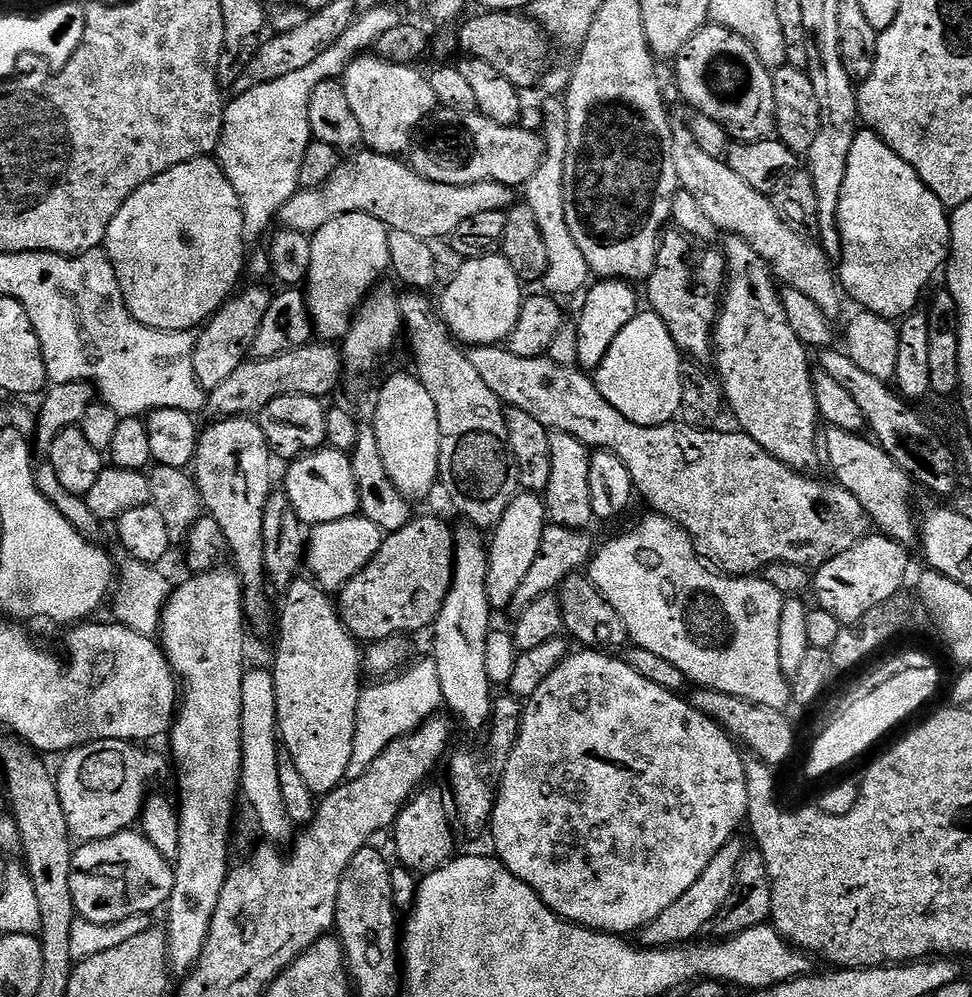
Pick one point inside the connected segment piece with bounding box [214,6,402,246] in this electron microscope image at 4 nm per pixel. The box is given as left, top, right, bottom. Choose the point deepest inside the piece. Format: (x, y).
(266, 133)

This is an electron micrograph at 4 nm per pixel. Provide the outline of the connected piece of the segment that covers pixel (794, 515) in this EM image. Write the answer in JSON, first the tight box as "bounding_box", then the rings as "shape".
{"bounding_box":[468,346,870,576],"shape":[[[476,346],[468,352],[468,357],[470,362],[474,362],[478,375],[482,377],[482,382],[486,382],[486,386],[490,386],[490,390],[494,390],[494,394],[499,398],[501,404],[508,408],[526,410],[526,414],[531,414],[534,418],[538,418],[538,422],[542,422],[542,426],[546,426],[553,432],[570,434],[588,445],[589,449],[607,450],[618,454],[618,458],[622,458],[622,466],[626,466],[626,470],[630,470],[633,489],[639,495],[640,492],[644,495],[645,502],[652,507],[649,509],[655,515],[665,516],[668,520],[672,520],[680,525],[692,540],[692,545],[696,547],[696,555],[721,573],[730,576],[755,576],[763,573],[764,568],[774,562],[819,566],[825,564],[830,558],[850,550],[850,546],[854,546],[858,541],[863,540],[869,531],[870,524],[864,515],[862,502],[858,502],[858,498],[854,498],[854,494],[850,494],[850,490],[846,490],[838,483],[829,482],[828,485],[824,485],[822,481],[815,480],[815,475],[796,472],[790,466],[778,462],[778,458],[774,458],[766,450],[762,450],[762,446],[758,446],[758,442],[754,442],[754,438],[750,438],[745,432],[739,430],[733,430],[733,432],[712,432],[716,430],[693,428],[691,424],[683,422],[655,425],[652,428],[650,426],[635,425],[634,422],[630,422],[626,415],[616,410],[602,396],[595,379],[587,371],[581,370],[576,366],[570,368],[558,366],[558,362],[548,359],[547,355],[542,355],[538,358],[518,358],[518,354],[508,351],[507,347],[504,346]]]}

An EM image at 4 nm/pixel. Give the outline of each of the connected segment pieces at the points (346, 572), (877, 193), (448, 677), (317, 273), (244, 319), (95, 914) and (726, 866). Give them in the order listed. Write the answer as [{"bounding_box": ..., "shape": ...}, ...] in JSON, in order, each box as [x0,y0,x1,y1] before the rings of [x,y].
[{"bounding_box":[306,514,385,594],"shape":[[[362,514],[342,518],[338,522],[326,522],[315,525],[306,536],[306,568],[318,581],[321,588],[329,594],[339,593],[344,585],[354,578],[378,554],[385,533],[374,522],[370,522]]]},{"bounding_box":[838,130,952,322],"shape":[[[871,130],[857,131],[854,138],[854,146],[850,146],[850,162],[846,162],[846,182],[842,182],[842,198],[838,202],[838,226],[840,227],[840,254],[838,257],[838,279],[840,287],[846,293],[849,301],[857,300],[859,307],[865,312],[873,312],[879,316],[885,316],[887,320],[893,322],[908,316],[911,312],[917,311],[920,295],[924,292],[924,287],[936,276],[936,271],[943,269],[948,263],[950,249],[952,246],[952,221],[949,209],[944,207],[944,203],[936,197],[928,187],[918,178],[918,174],[890,146]]]},{"bounding_box":[430,527,494,733],"shape":[[[457,527],[454,532],[456,558],[452,585],[434,625],[436,641],[432,644],[430,656],[438,666],[438,682],[442,682],[446,708],[470,731],[483,733],[492,719],[494,699],[494,685],[486,674],[486,638],[493,627],[494,609],[486,594],[488,549],[485,537],[483,540],[480,537],[483,535],[475,527],[464,527]]]},{"bounding_box":[306,212,390,342],"shape":[[[365,212],[342,214],[334,218],[334,222],[326,222],[311,237],[310,270],[306,281],[306,295],[308,297],[308,313],[312,315],[312,326],[317,337],[328,342],[343,341],[350,330],[360,304],[368,297],[368,293],[381,283],[380,276],[390,268],[390,242],[389,229],[378,218]]]},{"bounding_box":[190,288,273,393],"shape":[[[248,288],[237,291],[214,313],[211,320],[199,329],[200,337],[194,340],[190,348],[190,355],[194,362],[194,378],[204,388],[205,393],[215,390],[249,359],[254,346],[254,338],[258,338],[258,328],[262,326],[262,318],[266,318],[266,310],[270,310],[273,293],[264,288]]]},{"bounding_box":[70,830,176,924],"shape":[[[139,830],[119,832],[110,838],[90,840],[81,843],[72,853],[70,866],[70,894],[74,898],[77,917],[90,924],[117,924],[131,916],[155,913],[155,908],[163,909],[174,890],[176,877],[173,865]]]},{"bounding_box":[639,838,746,948],"shape":[[[740,838],[728,840],[726,846],[722,846],[720,853],[710,862],[710,866],[702,870],[702,878],[698,878],[698,882],[694,882],[694,886],[690,886],[690,890],[686,890],[686,894],[674,902],[674,906],[666,906],[666,910],[662,910],[656,920],[651,920],[645,928],[640,929],[639,943],[645,948],[674,948],[695,941],[699,937],[696,935],[719,916],[732,896],[732,891],[736,889],[736,871],[745,851],[746,845]]]}]

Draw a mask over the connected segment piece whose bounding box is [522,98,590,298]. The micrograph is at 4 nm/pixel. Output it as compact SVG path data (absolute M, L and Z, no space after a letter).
M548 98L544 104L544 128L542 135L546 141L546 151L542 166L534 170L534 178L530 178L527 184L523 185L523 199L534 210L538 221L538 226L542 229L542 238L546 241L546 254L550 258L548 269L542 281L543 287L553 297L572 296L575 292L583 293L590 284L590 273L586 257L582 255L582 250L578 250L578 242L574 242L574 234L570 234L570 226L566 226L566 206L564 205L564 179L566 178L566 150L568 149L568 105L563 99Z

